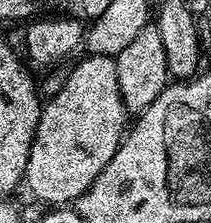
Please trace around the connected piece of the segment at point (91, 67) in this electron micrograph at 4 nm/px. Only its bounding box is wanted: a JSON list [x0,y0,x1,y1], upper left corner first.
[24,55,129,207]

